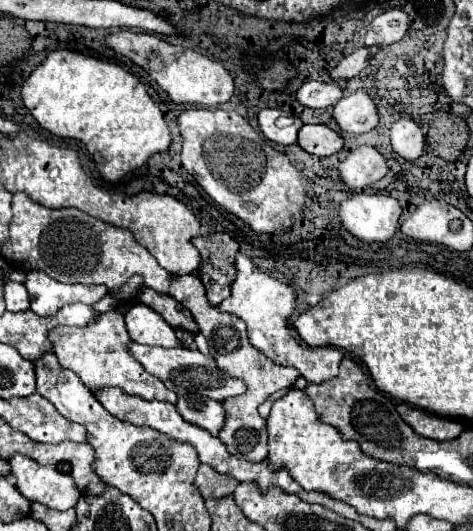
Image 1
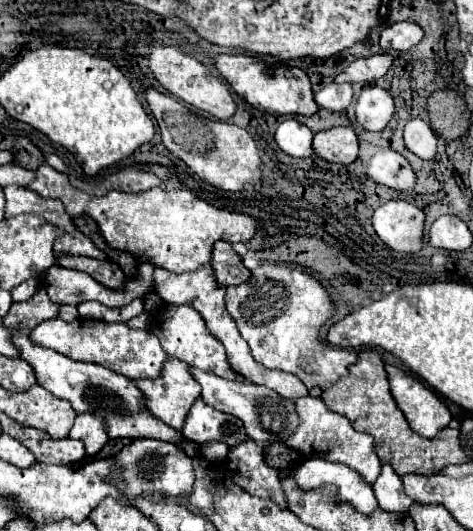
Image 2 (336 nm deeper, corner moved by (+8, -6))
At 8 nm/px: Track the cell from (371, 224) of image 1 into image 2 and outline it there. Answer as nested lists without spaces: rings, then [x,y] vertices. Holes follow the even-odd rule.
[[[386,201],[372,215],[376,235],[394,251],[416,253],[422,247],[424,213],[408,201]]]

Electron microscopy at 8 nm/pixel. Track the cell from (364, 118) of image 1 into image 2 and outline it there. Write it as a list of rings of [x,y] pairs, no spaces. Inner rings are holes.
[[[382,87],[362,91],[356,101],[356,121],[366,131],[382,131],[394,115],[394,101]]]

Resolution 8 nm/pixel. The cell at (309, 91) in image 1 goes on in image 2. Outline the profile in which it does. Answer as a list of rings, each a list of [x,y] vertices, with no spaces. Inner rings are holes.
[[[330,83],[324,89],[314,93],[314,101],[328,111],[344,111],[352,103],[352,85]]]

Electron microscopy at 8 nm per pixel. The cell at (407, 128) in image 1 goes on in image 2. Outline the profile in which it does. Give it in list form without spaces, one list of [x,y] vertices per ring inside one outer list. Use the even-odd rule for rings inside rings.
[[[412,119],[404,125],[404,143],[420,159],[434,159],[436,133],[422,119]]]

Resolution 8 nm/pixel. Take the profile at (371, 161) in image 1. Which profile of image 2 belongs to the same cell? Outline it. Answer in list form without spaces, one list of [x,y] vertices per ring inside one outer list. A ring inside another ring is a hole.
[[[392,149],[378,151],[368,161],[366,175],[374,183],[380,183],[380,185],[386,185],[386,187],[398,189],[398,191],[410,191],[416,183],[416,175],[414,175],[412,167],[408,165],[408,161]]]

